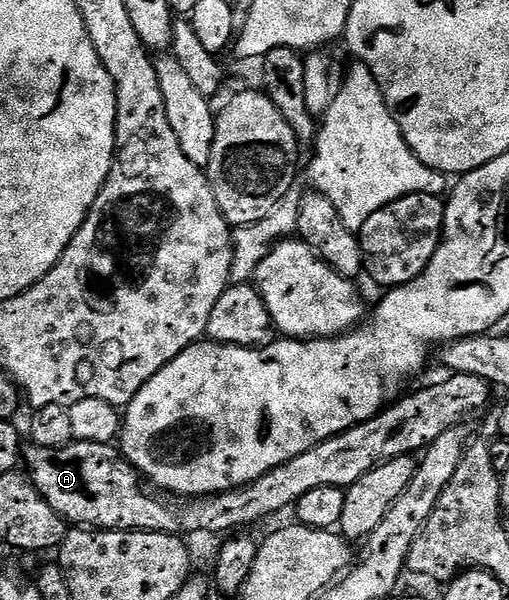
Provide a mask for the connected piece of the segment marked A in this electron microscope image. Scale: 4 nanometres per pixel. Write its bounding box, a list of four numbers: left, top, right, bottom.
[21,373,493,536]

